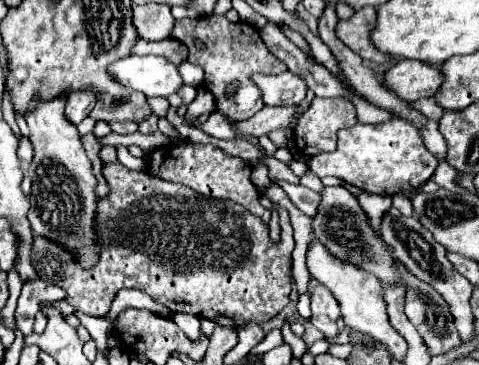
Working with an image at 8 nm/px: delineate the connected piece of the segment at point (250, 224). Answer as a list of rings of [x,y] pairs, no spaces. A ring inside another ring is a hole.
[[[106,163],[104,177],[110,185],[110,199],[98,201],[96,231],[102,239],[102,253],[96,267],[80,269],[60,245],[44,237],[34,237],[32,245],[32,265],[38,277],[64,287],[68,293],[66,301],[76,311],[98,317],[106,315],[114,295],[122,287],[148,293],[156,303],[168,307],[170,313],[192,313],[230,329],[240,329],[246,323],[262,325],[288,305],[294,237],[289,214],[284,208],[283,240],[276,244],[268,237],[268,225],[234,201],[210,199],[180,183],[164,181],[148,173],[134,173],[120,163]]]

